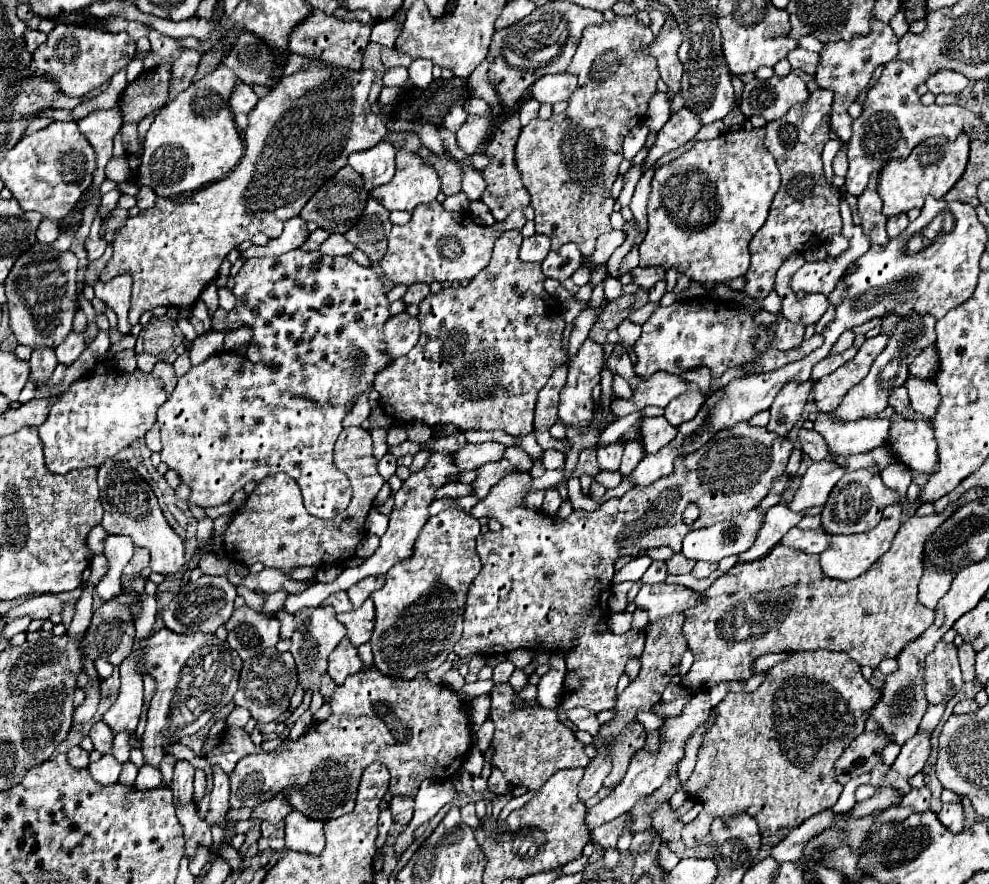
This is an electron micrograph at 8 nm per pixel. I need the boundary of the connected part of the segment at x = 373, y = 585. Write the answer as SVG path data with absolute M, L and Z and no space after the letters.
M377 575L377 577L365 577L365 579L361 579L359 583L355 583L353 587L349 587L349 589L347 589L347 595L349 595L353 607L355 607L355 609L361 607L363 601L365 601L373 591L377 591L377 589L383 587L383 583L385 583L385 577L383 577L383 575Z

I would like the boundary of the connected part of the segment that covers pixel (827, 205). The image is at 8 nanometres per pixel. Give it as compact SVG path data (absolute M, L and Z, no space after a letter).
M817 89L813 91L807 101L793 105L787 115L783 115L777 121L771 121L765 125L765 147L767 151L775 157L779 173L781 173L781 187L771 203L769 217L765 225L755 233L751 239L749 251L751 251L751 267L747 271L747 283L745 283L745 293L751 297L765 297L775 283L775 273L781 267L781 263L791 255L791 253L805 253L805 245L809 247L819 247L827 241L829 235L841 233L841 215L839 215L839 193L835 187L831 187L825 177L823 177L823 163L821 163L821 151L825 143L829 141L829 115L831 115L831 91Z

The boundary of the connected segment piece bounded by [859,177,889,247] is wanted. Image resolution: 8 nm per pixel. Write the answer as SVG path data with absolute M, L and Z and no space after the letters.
M871 177L871 185L859 195L859 217L861 217L861 229L865 235L869 235L871 245L885 247L889 243L887 231L885 231L885 221L881 213L881 201L879 195L875 193L875 177Z

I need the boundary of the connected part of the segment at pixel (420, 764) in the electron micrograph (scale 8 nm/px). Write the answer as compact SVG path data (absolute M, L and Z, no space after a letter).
M367 669L363 673L349 675L343 685L339 685L331 697L331 717L327 721L315 723L299 741L287 739L279 751L253 753L243 757L235 771L229 775L231 795L229 807L255 807L267 797L279 791L287 791L287 799L295 811L311 819L335 819L349 813L355 807L357 787L361 773L371 763L383 763L391 773L389 791L393 795L415 797L423 779L451 779L461 769L463 757L471 747L471 727L467 717L467 707L459 697L445 685L433 685L427 677L415 677L411 681L383 677L377 669Z

